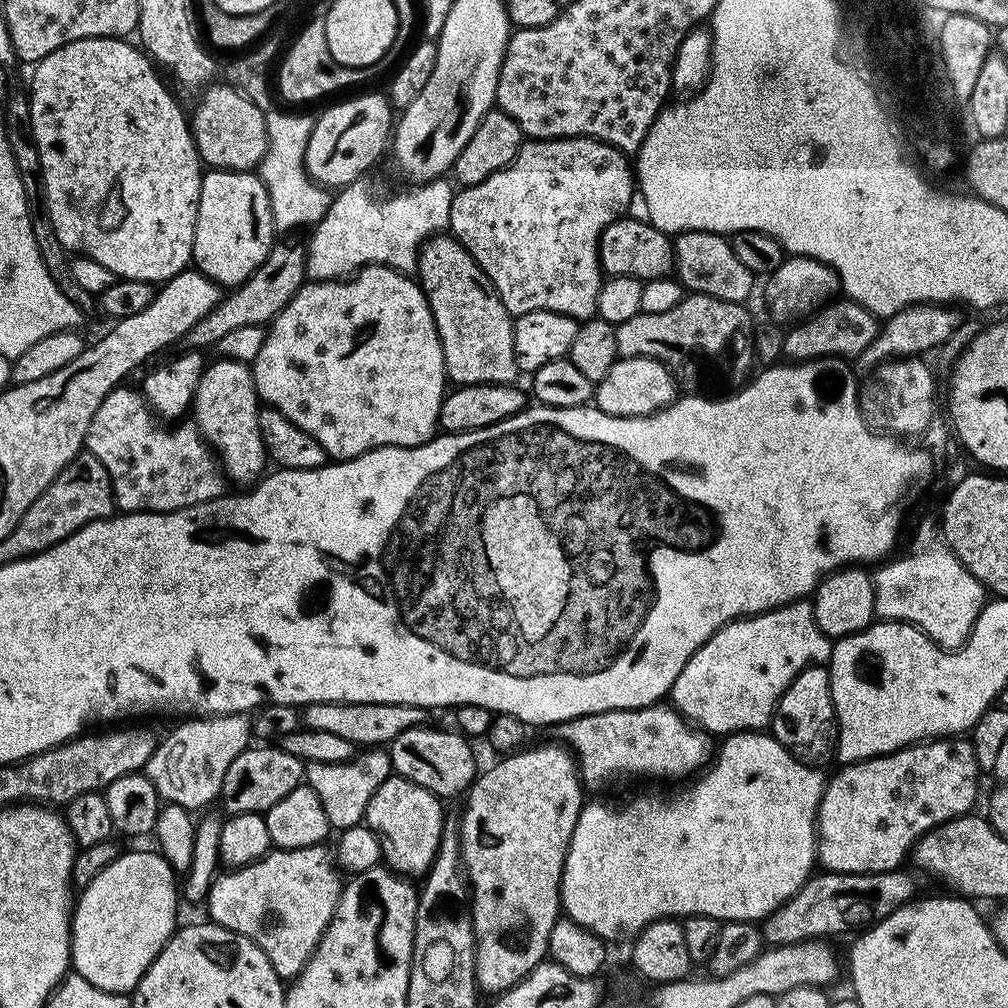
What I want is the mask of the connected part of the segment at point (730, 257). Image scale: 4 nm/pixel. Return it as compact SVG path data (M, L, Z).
M681 232L672 246L675 279L689 293L701 292L726 302L744 304L752 292L754 273L734 254L731 239L719 232Z

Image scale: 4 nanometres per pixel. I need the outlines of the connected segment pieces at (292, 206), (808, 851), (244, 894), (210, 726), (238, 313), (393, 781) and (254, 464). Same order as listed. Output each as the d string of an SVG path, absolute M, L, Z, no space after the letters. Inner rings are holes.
M271 111L267 113L268 149L259 162L258 175L268 191L272 222L277 229L300 228L303 224L315 226L328 209L329 189L314 182L304 166L304 155L310 140L313 121L311 115L295 116L292 112Z
M753 730L751 732L733 732L725 737L723 737L721 746L719 745L718 751L715 753L714 759L703 769L702 775L699 778L701 780L693 779L691 782L693 784L688 784L685 788L672 788L669 792L644 792L641 796L636 796L633 800L628 800L624 805L621 806L617 812L612 812L612 808L608 804L603 804L602 801L596 800L593 802L585 803L584 807L580 809L580 817L578 822L574 826L574 834L570 838L570 846L568 847L568 853L564 859L564 873L560 879L560 903L562 905L563 911L566 913L567 919L578 922L584 928L589 928L595 936L600 936L606 942L613 942L612 940L625 940L625 942L631 941L641 930L643 930L646 925L655 920L661 918L683 918L685 916L709 916L715 920L721 922L731 922L733 920L747 920L749 922L760 922L763 921L764 917L770 915L772 911L778 906L782 906L786 901L797 892L802 885L808 880L808 877L813 875L814 867L812 868L812 863L815 865L817 863L818 857L816 854L816 811L820 808L820 799L824 793L824 786L826 783L825 773L820 773L821 769L819 767L810 764L801 764L787 748L783 748L781 744L776 741L776 737L771 734L765 734L760 730Z
M324 844L305 848L276 848L267 851L259 860L250 864L221 871L208 891L207 919L226 930L250 938L250 942L257 944L266 954L266 958L270 958L270 966L274 966L280 977L296 977L312 957L312 952L318 946L340 897L341 873L333 853L326 849Z
M247 713L190 718L157 743L144 773L165 803L196 812L219 797L222 778L230 762L245 751L252 740L251 717Z
M273 243L272 249L254 270L254 274L250 274L250 278L246 278L246 282L231 289L212 307L210 314L206 314L206 318L190 326L186 335L187 347L192 350L208 350L219 340L226 338L230 330L239 330L242 326L264 326L271 322L286 307L290 298L306 283L305 255L306 248L303 243Z
M395 774L374 790L363 823L378 838L383 863L392 871L405 878L420 878L428 871L446 827L444 808L440 804L443 804L441 797Z
M216 358L213 364L211 361L205 367L202 378L198 382L198 390L196 391L196 399L194 401L194 413L196 412L194 423L200 429L200 434L203 436L204 441L207 442L208 447L212 449L223 475L231 483L233 480L236 484L252 486L265 475L266 453L264 451L264 443L262 442L262 434L258 430L258 418L260 417L261 407L262 401L260 395L256 393L254 378L249 365L237 360Z

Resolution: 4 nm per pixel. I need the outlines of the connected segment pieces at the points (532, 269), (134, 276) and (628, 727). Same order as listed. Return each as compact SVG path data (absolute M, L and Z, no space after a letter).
M570 136L557 140L528 140L521 143L518 154L502 170L490 174L477 184L461 187L452 197L448 228L451 235L476 259L476 265L488 275L488 280L502 298L506 310L513 318L522 314L530 314L534 310L550 310L558 314L573 316L577 322L590 320L596 316L596 303L602 283L602 269L600 267L600 235L616 220L621 219L628 211L628 203L634 189L634 168L629 157L619 152L601 140L589 136Z
M114 36L86 38L78 42L70 42L54 50L54 54L46 54L46 58L39 60L31 69L32 94L27 97L29 118L32 121L31 137L41 162L41 176L45 188L44 208L50 216L50 222L53 223L58 242L69 253L81 252L82 255L89 256L94 263L101 264L108 272L113 272L111 274L113 277L121 280L163 282L185 271L192 258L192 239L196 207L200 197L202 161L192 140L190 120L186 112L176 105L175 98L168 93L167 86L160 81L161 73L154 67L153 61L135 43L134 45L128 43L132 42Z
M668 702L579 716L564 721L559 725L558 732L559 739L570 749L578 765L581 781L589 789L606 783L611 776L691 777L714 756L713 737L703 728L697 728L692 721L685 720Z

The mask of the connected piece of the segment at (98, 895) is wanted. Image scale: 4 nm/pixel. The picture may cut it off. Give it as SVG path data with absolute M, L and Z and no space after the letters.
M151 850L152 852L128 852L117 855L104 869L94 877L88 885L82 888L78 899L74 904L74 911L72 914L72 963L71 967L74 969L75 975L86 978L86 982L90 982L94 986L98 986L107 992L118 992L121 994L131 993L135 988L136 983L142 978L142 974L146 974L146 970L154 962L154 958L158 958L158 954L164 948L164 943L169 940L173 932L178 927L176 921L176 896L178 900L178 876L173 872L168 861L160 855L159 851Z

